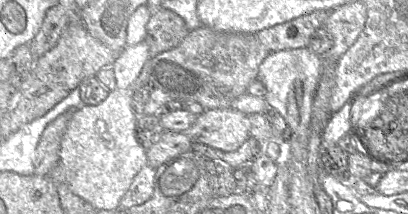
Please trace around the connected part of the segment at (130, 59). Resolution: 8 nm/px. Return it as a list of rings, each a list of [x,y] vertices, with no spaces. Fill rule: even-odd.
[[[145,40],[134,46],[126,46],[113,63],[116,88],[126,89],[131,86],[149,59],[149,45]]]

